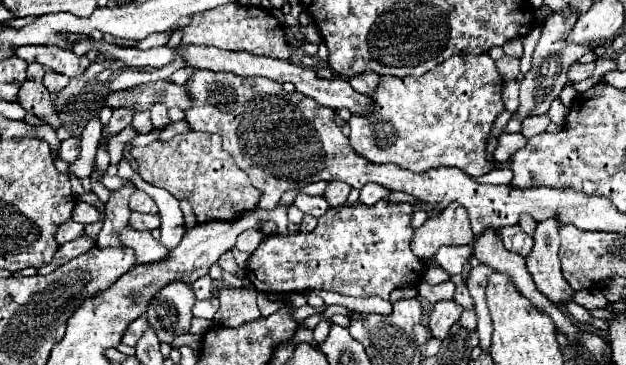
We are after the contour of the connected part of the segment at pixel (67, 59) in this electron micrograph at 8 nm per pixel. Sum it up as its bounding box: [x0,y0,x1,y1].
[16,46,84,78]

